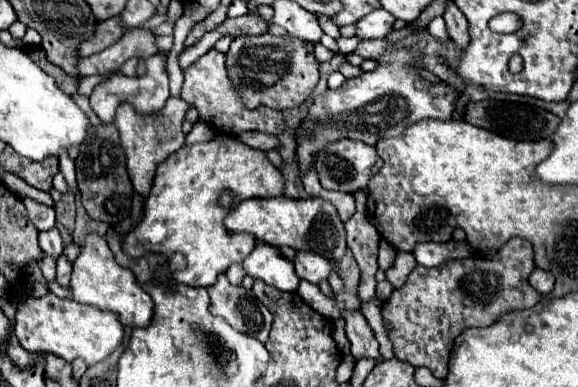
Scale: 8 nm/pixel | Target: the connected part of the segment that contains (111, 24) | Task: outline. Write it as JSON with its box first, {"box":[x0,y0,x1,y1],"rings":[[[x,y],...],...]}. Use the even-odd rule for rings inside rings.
{"box":[79,16,125,58],"rings":[[[117,16],[99,22],[97,28],[95,28],[95,34],[81,44],[79,56],[85,58],[85,56],[91,56],[91,54],[95,54],[95,52],[105,50],[107,46],[115,44],[115,42],[123,36],[123,32],[125,32],[125,30],[123,30],[123,26],[121,26],[121,18],[117,18]]]}

